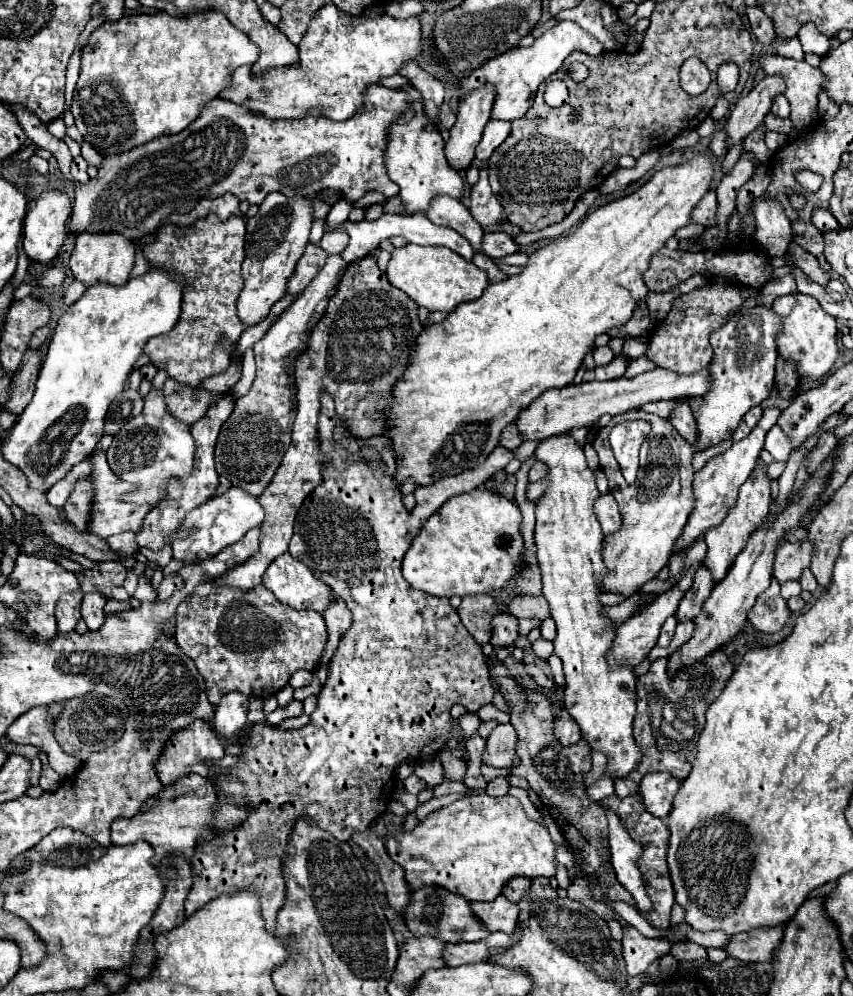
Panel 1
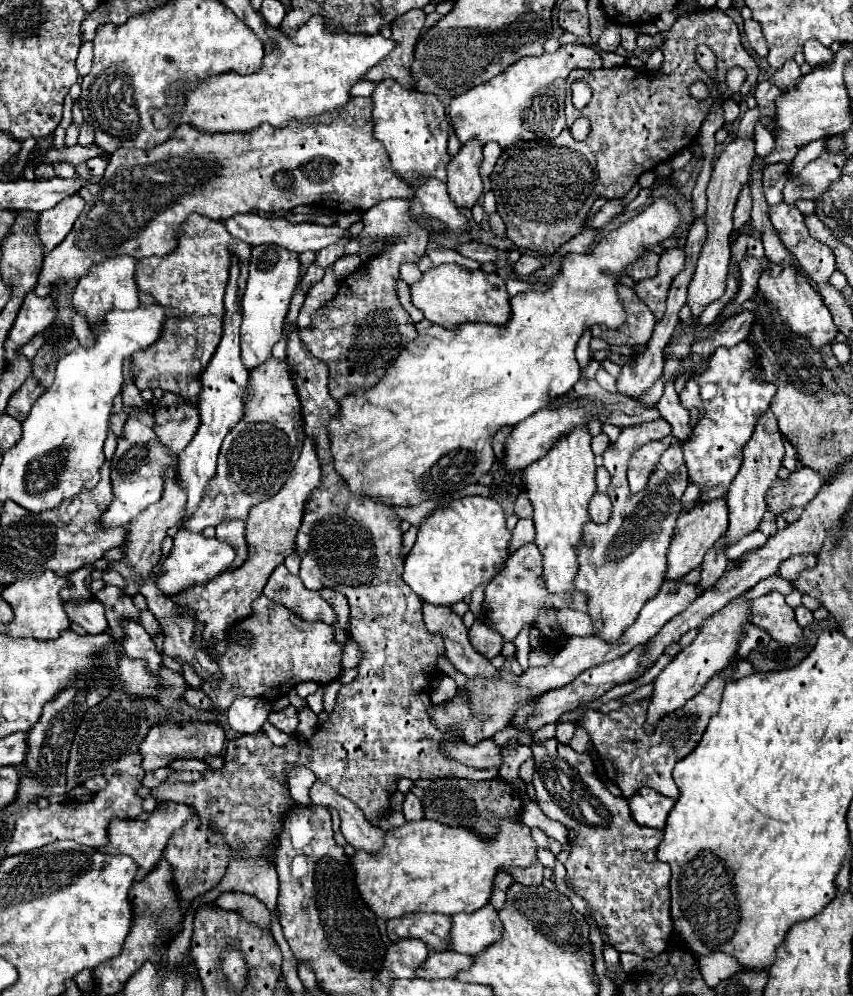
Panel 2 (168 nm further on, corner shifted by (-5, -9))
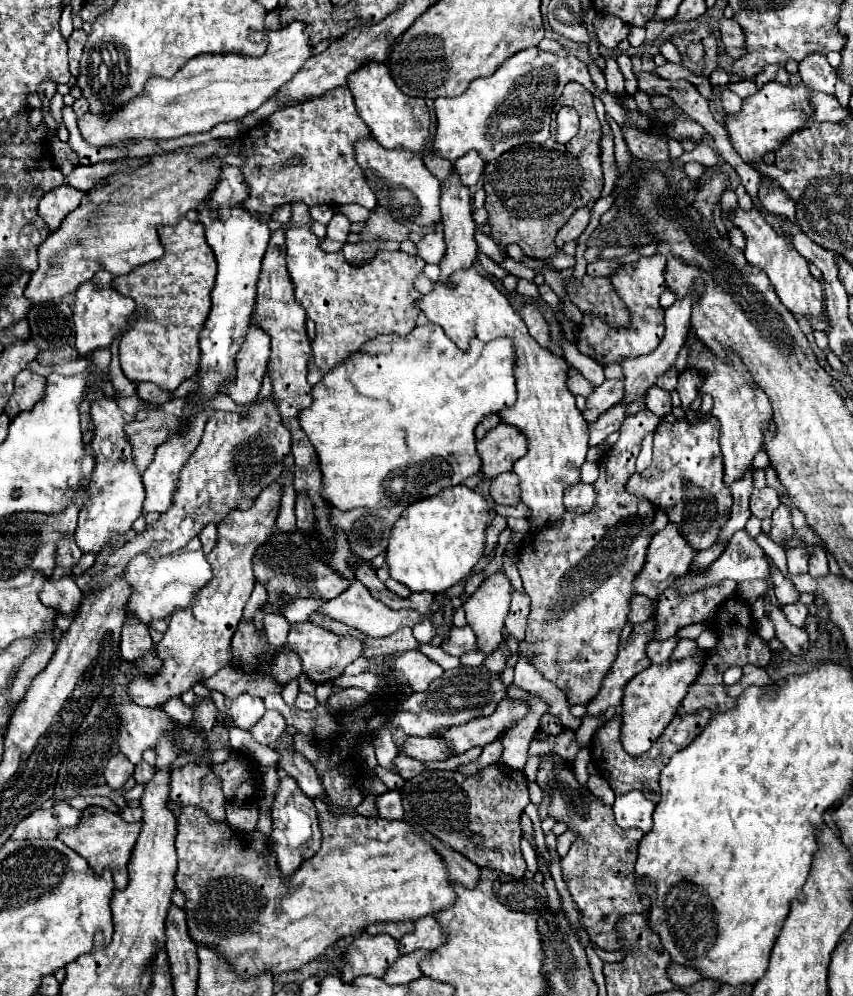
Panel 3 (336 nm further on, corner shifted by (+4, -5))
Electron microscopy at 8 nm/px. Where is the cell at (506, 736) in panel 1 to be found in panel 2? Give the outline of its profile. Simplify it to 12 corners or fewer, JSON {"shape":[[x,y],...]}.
{"shape":[[491,738],[475,746],[451,744],[453,758],[475,768],[501,768],[503,754]]}

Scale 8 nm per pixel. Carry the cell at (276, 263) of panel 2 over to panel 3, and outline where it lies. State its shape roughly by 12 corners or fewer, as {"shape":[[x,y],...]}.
{"shape":[[250,322],[226,386],[238,406],[256,400],[270,356],[268,334]]}

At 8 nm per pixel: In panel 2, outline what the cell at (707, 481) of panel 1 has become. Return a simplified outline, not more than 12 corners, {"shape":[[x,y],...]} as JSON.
{"shape":[[725,498],[681,512],[667,554],[667,578],[701,566],[727,532]]}

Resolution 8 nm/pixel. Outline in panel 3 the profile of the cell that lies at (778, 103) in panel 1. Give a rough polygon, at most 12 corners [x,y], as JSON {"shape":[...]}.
{"shape":[[750,80],[730,82],[734,94],[742,98],[756,92],[754,82]]}

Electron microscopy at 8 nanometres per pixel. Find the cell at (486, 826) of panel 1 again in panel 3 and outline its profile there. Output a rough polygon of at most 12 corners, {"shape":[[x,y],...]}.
{"shape":[[320,812],[292,878],[178,816],[188,932],[242,980],[456,900],[406,820]]}

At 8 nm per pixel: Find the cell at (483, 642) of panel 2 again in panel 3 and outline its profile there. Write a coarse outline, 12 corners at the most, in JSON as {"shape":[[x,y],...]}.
{"shape":[[470,626],[452,628],[442,650],[455,657],[478,650]]}

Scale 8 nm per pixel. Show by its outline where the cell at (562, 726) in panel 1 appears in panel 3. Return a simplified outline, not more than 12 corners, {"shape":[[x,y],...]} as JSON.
{"shape":[[552,714],[540,718],[544,734],[560,734],[562,724]]}

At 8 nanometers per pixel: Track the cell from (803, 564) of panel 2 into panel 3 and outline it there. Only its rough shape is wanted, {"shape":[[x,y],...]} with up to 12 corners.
{"shape":[[788,548],[788,572],[808,572],[810,550]]}

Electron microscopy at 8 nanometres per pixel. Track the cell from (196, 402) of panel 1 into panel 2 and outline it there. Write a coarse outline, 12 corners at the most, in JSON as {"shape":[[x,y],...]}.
{"shape":[[163,406],[155,432],[175,454],[199,428],[195,406]]}

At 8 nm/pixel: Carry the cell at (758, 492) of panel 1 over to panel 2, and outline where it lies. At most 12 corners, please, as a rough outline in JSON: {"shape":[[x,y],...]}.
{"shape":[[767,410],[727,494],[733,546],[755,532],[777,480],[783,442]]}

